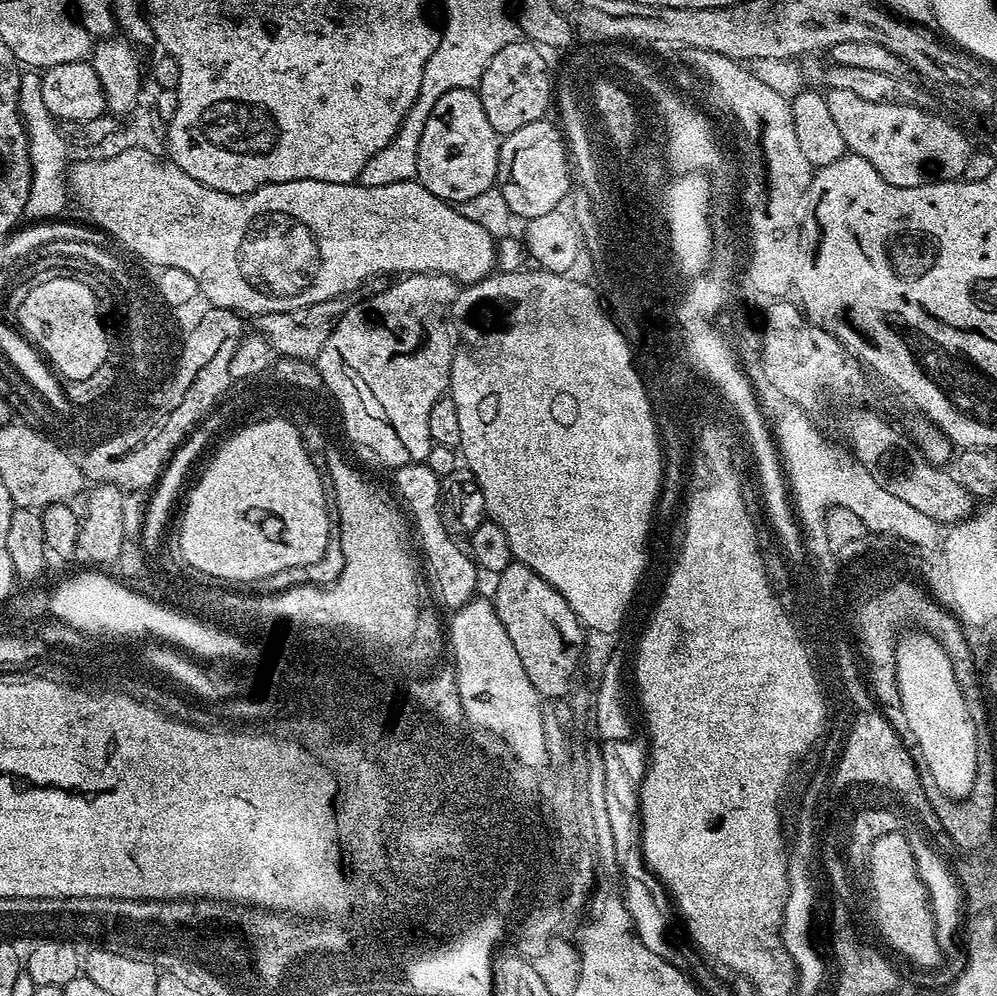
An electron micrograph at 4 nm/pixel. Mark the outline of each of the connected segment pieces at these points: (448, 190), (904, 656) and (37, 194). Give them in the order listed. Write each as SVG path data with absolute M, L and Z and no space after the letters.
M470 88L446 90L446 94L434 102L434 110L430 110L426 126L422 126L416 179L430 190L430 194L453 206L461 206L497 183L500 141L494 126L490 126L490 118L486 118L486 110L482 110L479 91Z
M915 631L895 641L900 710L906 718L908 729L913 732L915 746L920 747L918 756L923 767L927 775L934 778L937 793L967 797L975 779L970 774L972 739L965 697L958 686L959 678L954 674L954 666L946 650L942 650L929 632Z
M24 70L20 74L18 104L20 117L24 119L24 129L28 131L28 149L32 163L32 185L30 198L26 202L25 217L32 222L48 222L59 217L60 211L70 204L70 189L66 183L66 173L70 168L68 160L69 141L62 131L61 125L46 110L46 102L42 102L41 73L36 70Z

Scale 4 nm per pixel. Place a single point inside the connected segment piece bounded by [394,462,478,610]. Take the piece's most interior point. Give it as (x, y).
(454, 572)

